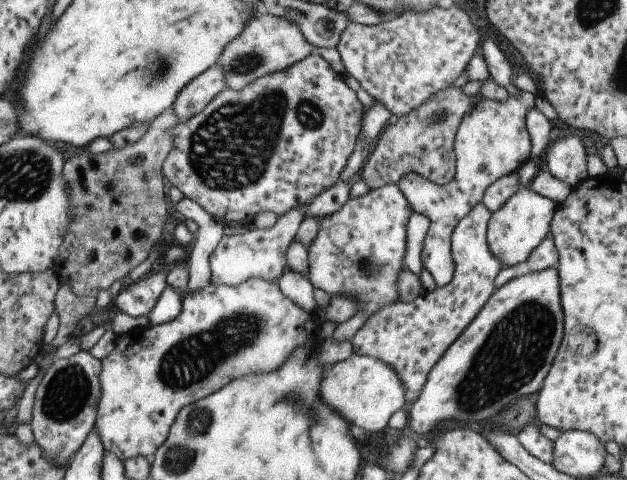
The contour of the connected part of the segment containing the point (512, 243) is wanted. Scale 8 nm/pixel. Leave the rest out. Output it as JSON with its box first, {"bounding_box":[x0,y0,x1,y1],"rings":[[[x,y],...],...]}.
{"bounding_box":[486,186,557,267],"rings":[[[522,186],[514,196],[510,196],[498,210],[490,214],[486,228],[486,244],[502,267],[526,262],[530,252],[542,242],[544,237],[549,236],[550,220],[556,206],[557,203],[540,196],[530,187]]]}

